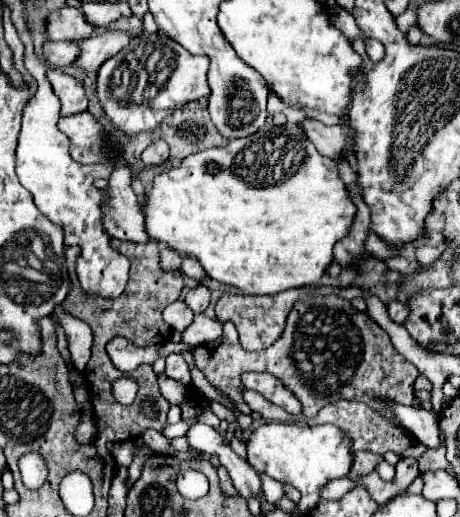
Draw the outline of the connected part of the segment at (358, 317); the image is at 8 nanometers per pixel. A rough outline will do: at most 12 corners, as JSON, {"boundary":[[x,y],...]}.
{"boundary":[[339,296],[305,298],[247,352],[233,322],[193,350],[241,413],[241,372],[295,390],[303,416],[341,398],[411,404],[419,370]]}

